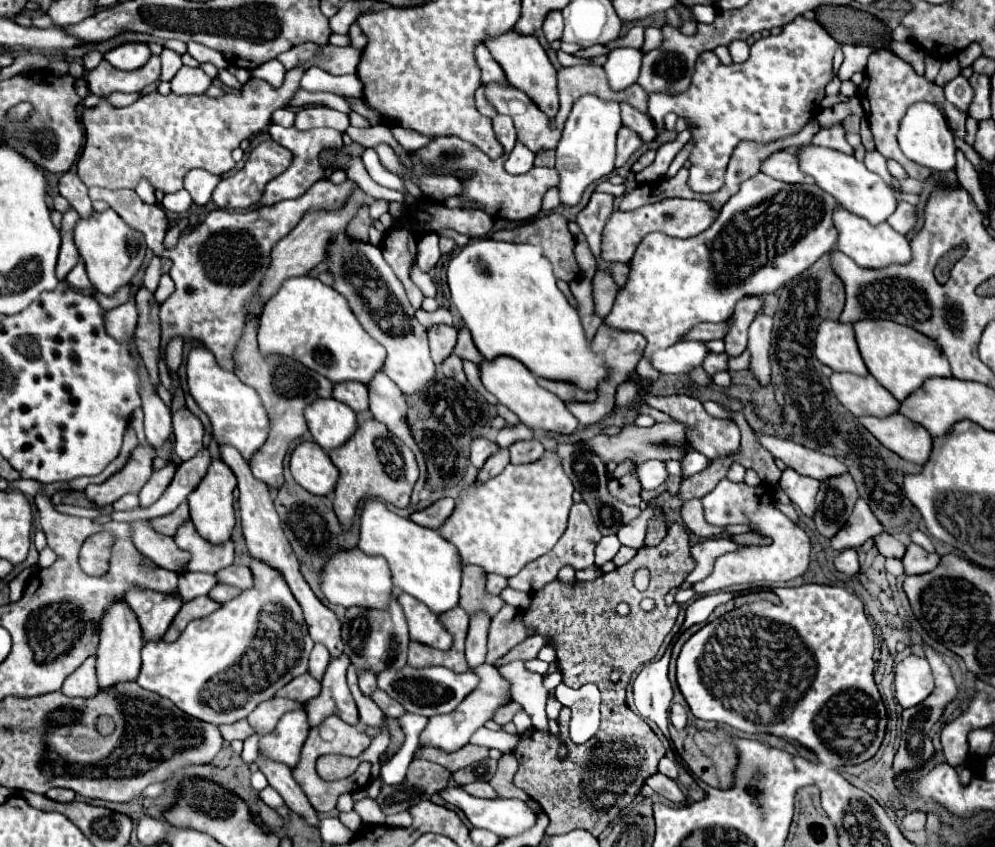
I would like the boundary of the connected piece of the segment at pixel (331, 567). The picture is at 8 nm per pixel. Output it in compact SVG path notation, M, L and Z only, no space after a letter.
M358 547L350 551L340 551L336 553L336 557L328 559L328 565L324 565L324 573L320 573L320 589L324 591L324 597L330 603L338 603L342 607L360 605L360 607L384 609L392 595L390 569L384 557L366 555Z

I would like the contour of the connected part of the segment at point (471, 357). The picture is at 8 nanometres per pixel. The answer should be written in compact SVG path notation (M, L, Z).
M460 329L460 333L458 333L458 343L456 343L454 353L456 353L460 359L472 361L472 363L476 363L476 365L480 365L480 363L482 363L480 351L478 351L478 349L476 349L476 345L472 343L472 337L470 337L468 329Z

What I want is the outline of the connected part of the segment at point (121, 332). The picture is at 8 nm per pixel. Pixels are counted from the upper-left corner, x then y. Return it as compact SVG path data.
M130 285L130 299L128 303L116 307L114 311L106 311L106 331L124 343L134 343L134 329L138 321L134 295L138 293L136 285Z

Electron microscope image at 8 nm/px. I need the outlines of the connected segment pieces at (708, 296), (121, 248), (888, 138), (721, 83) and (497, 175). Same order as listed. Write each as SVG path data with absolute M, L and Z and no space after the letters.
M764 173L744 181L740 191L728 199L716 221L700 235L692 239L676 239L664 233L648 233L638 245L634 259L630 261L630 277L626 287L620 289L610 315L604 319L608 325L622 331L636 331L646 337L648 345L644 357L638 363L638 375L656 381L660 373L652 369L648 355L666 349L680 341L680 337L696 323L728 321L734 313L738 299L748 295L768 295L780 289L786 281L800 275L804 269L814 265L824 253L828 253L838 233L832 221L832 213L838 201L824 193L818 185L790 185L776 181Z
M114 209L92 211L88 219L78 219L74 227L74 243L86 265L90 283L104 295L112 295L118 287L128 285L146 257L144 235L128 227Z
M874 53L870 55L868 59L868 65L866 65L866 71L864 71L864 83L858 87L858 97L862 101L862 107L864 107L864 113L866 113L866 119L870 123L870 129L872 129L872 135L874 135L874 143L876 143L876 151L880 151L886 159L894 159L898 161L906 173L912 177L912 179L918 179L918 181L926 181L930 177L930 171L926 171L926 167L910 161L898 147L898 143L894 143L894 137L898 132L898 125L900 125L900 119L904 117L906 109L916 103L916 101L928 101L932 105L940 105L944 109L944 113L948 115L948 123L950 123L950 129L956 137L964 137L964 121L966 121L966 115L956 111L946 99L944 99L944 91L930 83L928 79L924 77L918 77L914 73L914 69L898 59L896 55L892 53Z
M796 17L792 23L782 27L782 33L768 35L758 39L750 49L750 59L740 65L722 65L718 57L708 51L702 53L696 61L696 69L692 75L692 85L688 91L672 95L672 93L650 93L648 113L656 119L656 127L664 125L662 119L666 113L674 111L678 117L688 121L688 129L692 135L692 151L690 151L690 189L696 193L714 193L724 185L724 173L732 151L740 141L760 141L770 143L798 133L816 113L818 103L824 99L824 87L836 77L832 69L832 57L838 49L838 43L824 31L822 25L810 21L806 17Z
M496 115L492 119L494 123L494 133L496 133L496 139L502 143L504 147L504 155L498 157L498 159L490 159L484 151L480 151L476 145L460 139L460 137L436 137L428 147L416 151L416 155L412 157L414 159L414 165L416 165L416 175L412 173L406 173L406 169L402 167L402 163L398 161L396 153L392 151L390 145L386 143L380 143L374 147L374 151L378 153L382 165L388 169L388 171L394 171L394 173L404 173L408 175L414 183L418 183L418 175L428 175L428 167L430 171L436 171L436 173L452 173L452 171L458 171L458 169L468 169L472 171L474 175L470 179L462 179L462 187L464 187L464 199L466 201L478 201L484 205L484 211L492 217L500 217L500 219L510 219L510 221L528 221L532 217L536 217L540 213L540 205L542 205L542 197L548 189L556 187L560 177L556 175L556 169L548 169L548 167L534 167L530 173L524 173L524 175L510 175L506 169L504 169L504 163L508 159L508 153L512 151L512 141L516 139L516 129L514 129L514 123L512 123L512 117L508 115Z

